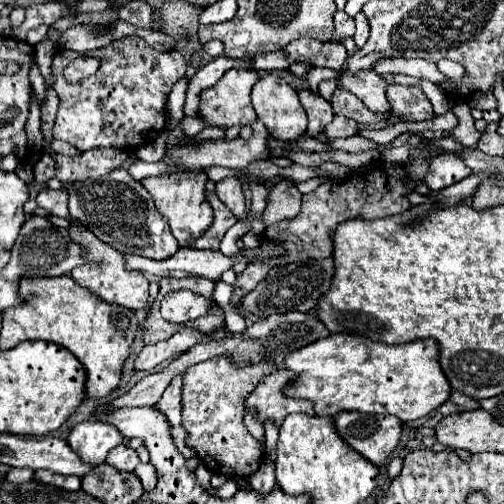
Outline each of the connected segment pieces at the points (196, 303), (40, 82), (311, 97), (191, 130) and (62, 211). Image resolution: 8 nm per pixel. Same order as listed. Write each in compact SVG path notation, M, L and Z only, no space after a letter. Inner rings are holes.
M175 290L161 300L161 316L169 322L185 324L209 314L209 310L215 306L217 304L205 296L193 294L189 290Z
M34 61L31 65L29 78L36 98L39 100L40 106L42 107L45 100L45 81L39 72L36 61Z
M299 90L299 100L301 100L301 104L303 104L305 112L307 112L307 118L309 118L307 132L313 138L325 142L321 130L333 120L333 108L331 108L331 104L323 96L313 94L311 90Z
M200 116L184 117L183 120L181 120L181 128L189 137L196 136L206 127L207 125Z
M45 188L37 194L35 202L37 202L37 206L45 208L47 212L51 212L55 216L63 216L63 218L69 216L69 212L67 212L67 190Z

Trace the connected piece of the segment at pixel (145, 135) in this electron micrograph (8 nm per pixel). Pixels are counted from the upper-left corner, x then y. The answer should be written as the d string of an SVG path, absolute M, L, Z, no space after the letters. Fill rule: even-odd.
M125 36L105 48L83 54L99 58L101 66L93 76L75 84L65 80L63 68L81 56L81 52L63 48L53 56L53 84L61 100L53 124L53 138L69 142L79 152L85 152L101 146L139 148L149 142L153 132L157 136L165 127L167 96L173 84L187 74L185 58L175 50L157 52L139 36Z

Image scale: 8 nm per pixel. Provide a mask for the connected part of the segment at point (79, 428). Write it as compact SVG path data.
M89 420L77 424L71 430L67 442L85 462L101 464L105 462L109 450L123 442L123 436L117 428L113 428L113 424Z

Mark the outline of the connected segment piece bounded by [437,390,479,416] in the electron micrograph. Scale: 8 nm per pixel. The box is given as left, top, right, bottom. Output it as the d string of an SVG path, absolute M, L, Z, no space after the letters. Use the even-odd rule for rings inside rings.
M451 392L449 400L445 404L441 404L437 410L443 414L443 416L449 416L449 414L455 414L455 412L465 412L465 410L477 410L479 408L479 402L475 398L469 398L461 392Z

